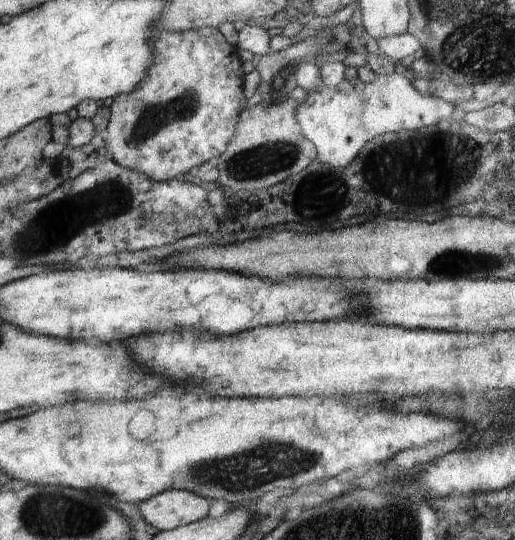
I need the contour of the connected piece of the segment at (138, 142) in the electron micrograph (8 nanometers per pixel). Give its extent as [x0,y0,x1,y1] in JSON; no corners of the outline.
[105,27,246,182]

